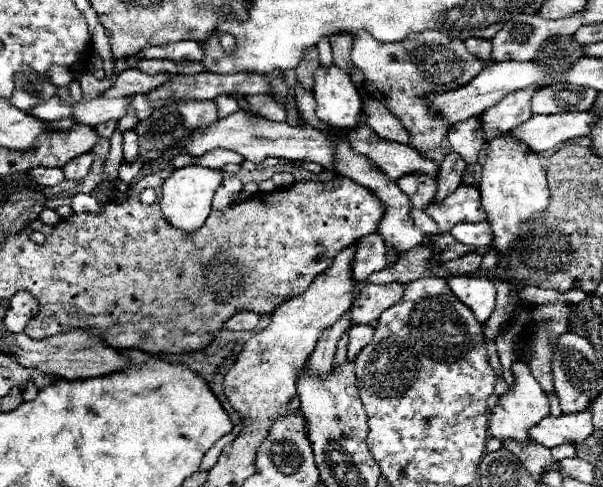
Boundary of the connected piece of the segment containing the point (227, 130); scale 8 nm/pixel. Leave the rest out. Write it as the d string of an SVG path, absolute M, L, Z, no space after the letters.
M238 110L236 114L228 118L202 126L198 134L190 134L188 138L184 138L184 142L178 142L176 146L180 146L188 156L194 156L194 158L200 158L202 154L214 148L226 148L226 150L238 152L244 160L252 160L254 164L260 164L266 156L278 156L288 160L310 160L332 170L332 164L334 164L332 136L342 136L342 134L322 132L312 126L290 126L286 122L272 122L260 116L252 116L246 110Z

